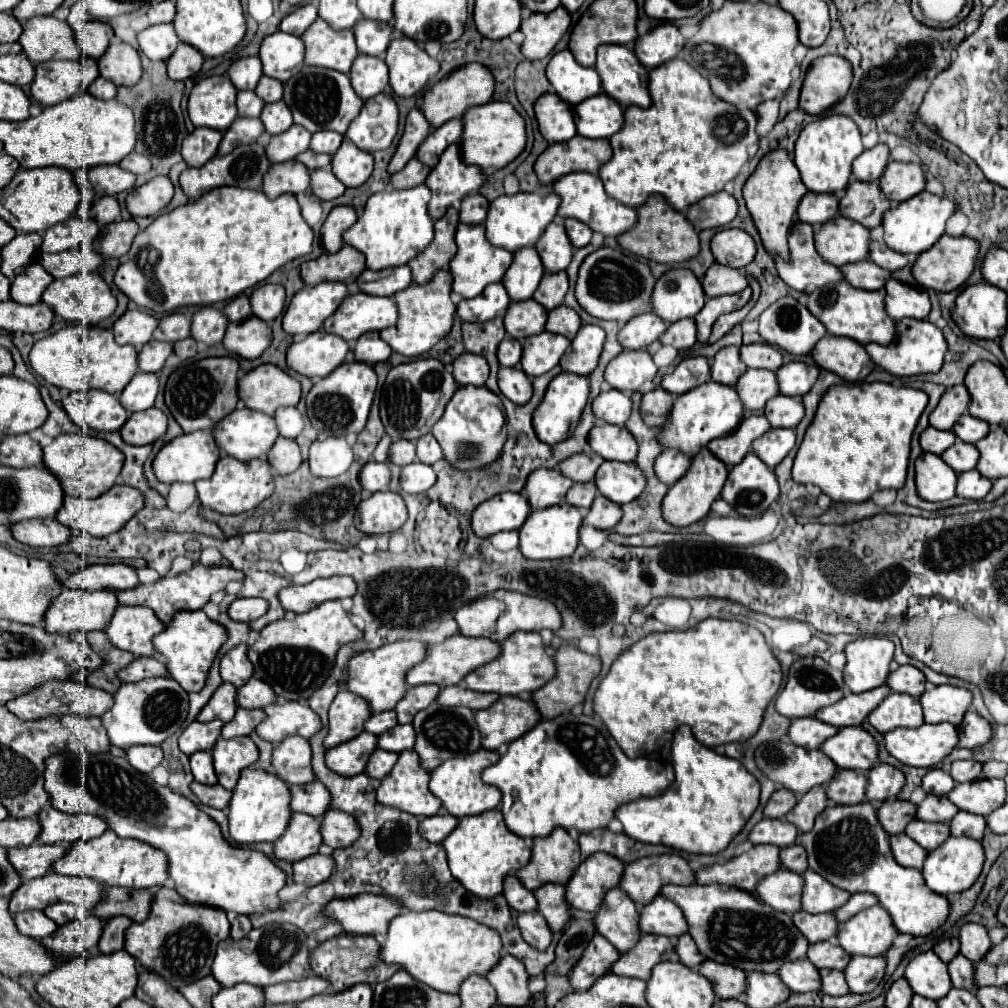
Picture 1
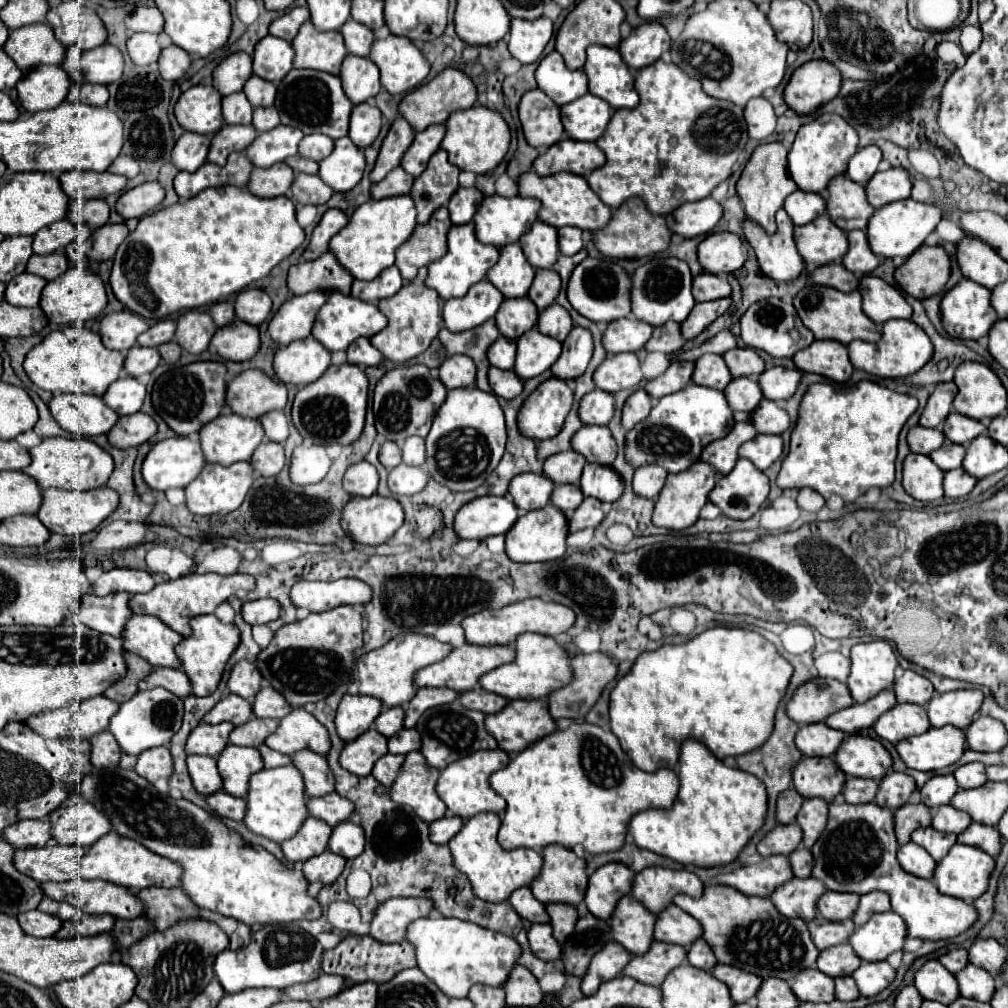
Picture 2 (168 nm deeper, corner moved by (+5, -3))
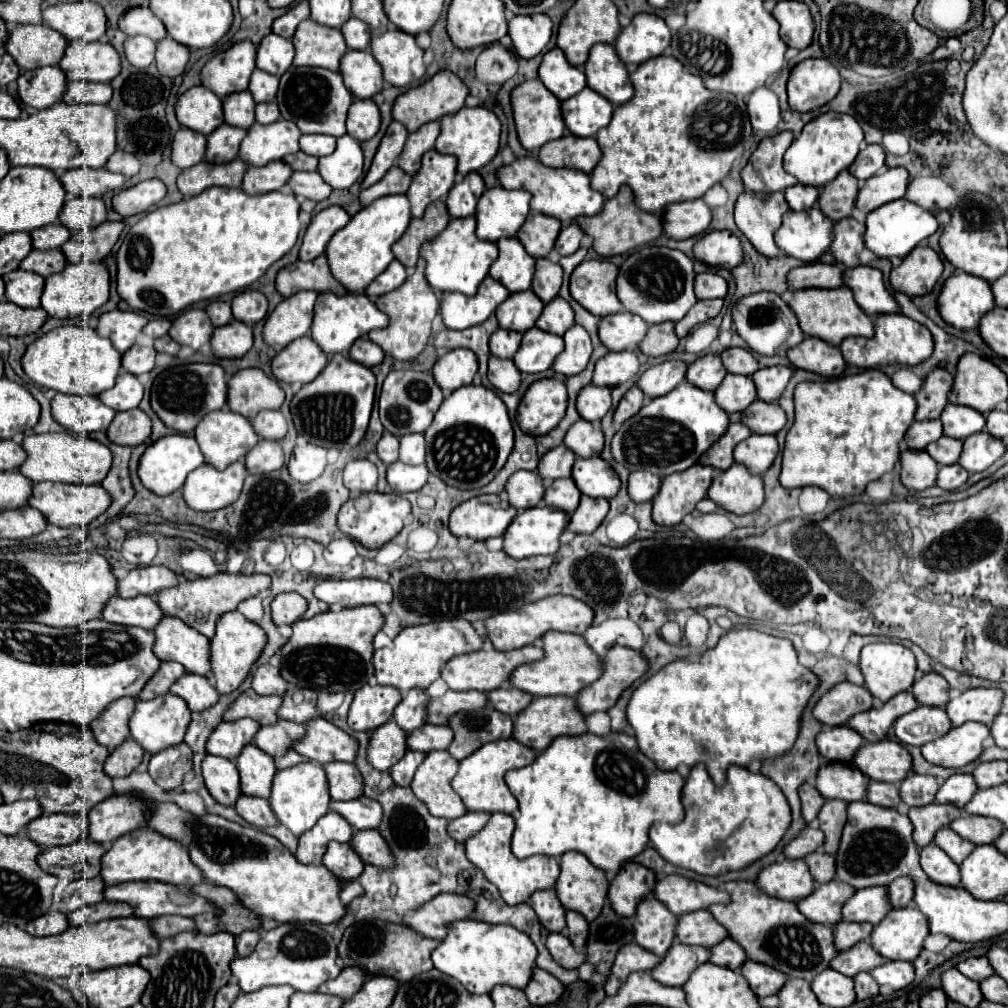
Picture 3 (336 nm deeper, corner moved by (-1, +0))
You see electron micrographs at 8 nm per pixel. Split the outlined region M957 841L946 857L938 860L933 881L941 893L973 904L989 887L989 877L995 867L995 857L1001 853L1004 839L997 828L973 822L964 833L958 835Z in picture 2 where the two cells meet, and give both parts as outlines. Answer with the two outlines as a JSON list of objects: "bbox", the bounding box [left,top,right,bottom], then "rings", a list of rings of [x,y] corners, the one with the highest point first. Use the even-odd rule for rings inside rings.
[{"bbox":[957,822,1004,858],"rings":[[[973,822],[972,826],[969,826],[964,833],[958,835],[957,841],[964,845],[979,847],[995,858],[1001,853],[1004,839],[1002,839],[997,828]]]},{"bbox":[933,842,995,904],"rings":[[[957,842],[946,857],[938,860],[933,881],[941,893],[973,904],[987,891],[993,867],[995,858],[991,855]]]}]

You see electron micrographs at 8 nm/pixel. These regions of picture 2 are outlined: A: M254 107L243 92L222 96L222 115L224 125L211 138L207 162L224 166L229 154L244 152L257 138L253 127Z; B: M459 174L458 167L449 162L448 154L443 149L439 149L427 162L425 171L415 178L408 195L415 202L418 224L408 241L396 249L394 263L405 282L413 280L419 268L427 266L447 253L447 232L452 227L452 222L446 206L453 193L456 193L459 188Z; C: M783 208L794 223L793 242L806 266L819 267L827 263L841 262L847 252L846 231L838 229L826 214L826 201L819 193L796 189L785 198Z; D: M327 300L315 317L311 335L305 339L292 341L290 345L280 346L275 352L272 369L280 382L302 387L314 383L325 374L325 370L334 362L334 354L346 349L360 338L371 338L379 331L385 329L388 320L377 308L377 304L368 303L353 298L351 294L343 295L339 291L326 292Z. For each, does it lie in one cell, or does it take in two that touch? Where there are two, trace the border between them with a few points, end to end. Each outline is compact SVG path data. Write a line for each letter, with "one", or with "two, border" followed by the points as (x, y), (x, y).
A: two, border (224, 124), (238, 124), (251, 124)
B: two, border (445, 206), (439, 206), (426, 222), (418, 224)
C: two, border (824, 213), (819, 214), (811, 222), (794, 226)
D: two, border (311, 336), (314, 336), (329, 351), (334, 353)

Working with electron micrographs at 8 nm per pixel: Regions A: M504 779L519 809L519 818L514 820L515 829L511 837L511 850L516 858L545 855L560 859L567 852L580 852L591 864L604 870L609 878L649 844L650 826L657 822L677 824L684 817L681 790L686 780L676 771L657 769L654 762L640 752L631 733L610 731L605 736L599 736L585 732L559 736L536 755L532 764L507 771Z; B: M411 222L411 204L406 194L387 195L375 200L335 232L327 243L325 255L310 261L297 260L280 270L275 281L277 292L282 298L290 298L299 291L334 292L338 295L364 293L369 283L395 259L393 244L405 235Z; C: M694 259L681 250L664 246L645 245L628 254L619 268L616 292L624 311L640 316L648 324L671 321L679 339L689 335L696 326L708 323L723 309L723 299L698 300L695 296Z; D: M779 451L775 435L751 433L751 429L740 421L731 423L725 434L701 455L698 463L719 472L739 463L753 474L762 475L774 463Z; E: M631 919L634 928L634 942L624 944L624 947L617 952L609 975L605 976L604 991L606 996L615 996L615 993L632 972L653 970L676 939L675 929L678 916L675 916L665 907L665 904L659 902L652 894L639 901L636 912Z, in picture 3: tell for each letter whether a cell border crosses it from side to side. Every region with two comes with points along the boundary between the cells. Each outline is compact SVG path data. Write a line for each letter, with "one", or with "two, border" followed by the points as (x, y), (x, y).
A: one
B: two, border (325, 254), (330, 272), (348, 291)
C: two, border (698, 301), (686, 313), (675, 323)
D: two, border (752, 434), (733, 450), (735, 462)
E: two, border (634, 942), (648, 950), (661, 958)

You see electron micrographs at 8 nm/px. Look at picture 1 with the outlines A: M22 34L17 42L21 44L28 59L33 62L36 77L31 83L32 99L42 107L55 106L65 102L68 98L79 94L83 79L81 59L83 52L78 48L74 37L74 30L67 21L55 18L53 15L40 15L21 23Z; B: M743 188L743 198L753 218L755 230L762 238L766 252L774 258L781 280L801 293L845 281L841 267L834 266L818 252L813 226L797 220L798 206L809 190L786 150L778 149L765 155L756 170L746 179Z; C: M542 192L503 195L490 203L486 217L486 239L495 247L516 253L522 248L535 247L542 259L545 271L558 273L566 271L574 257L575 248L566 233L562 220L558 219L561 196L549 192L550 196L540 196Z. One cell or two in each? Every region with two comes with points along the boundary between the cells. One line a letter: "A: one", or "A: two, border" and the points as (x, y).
A: two, border (80, 59), (50, 59), (35, 65)
B: two, border (796, 219), (788, 234), (789, 260), (784, 261), (781, 258), (774, 258)
C: two, border (558, 219), (554, 220), (543, 231), (535, 243), (535, 247)

